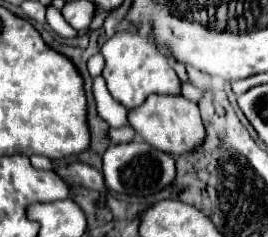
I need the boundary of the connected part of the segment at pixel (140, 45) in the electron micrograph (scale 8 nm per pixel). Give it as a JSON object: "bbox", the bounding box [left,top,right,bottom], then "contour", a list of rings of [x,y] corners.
{"bbox":[101,32,181,110],"contour":[[[115,32],[101,48],[101,54],[105,56],[105,68],[103,78],[107,82],[107,88],[111,96],[123,104],[127,110],[137,108],[143,104],[143,100],[149,94],[179,94],[181,92],[181,80],[171,68],[167,56],[155,46],[155,40],[151,36],[143,36],[139,32]]]}

